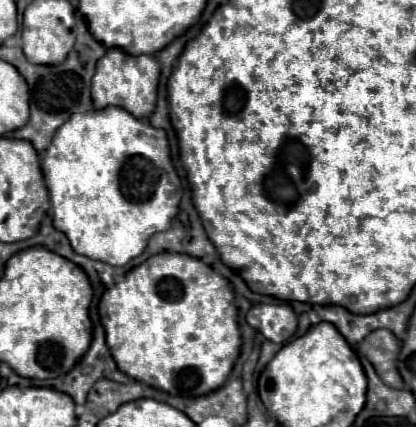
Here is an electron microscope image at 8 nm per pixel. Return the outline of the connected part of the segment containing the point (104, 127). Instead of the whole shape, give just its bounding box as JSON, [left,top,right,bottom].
[42,107,182,267]

